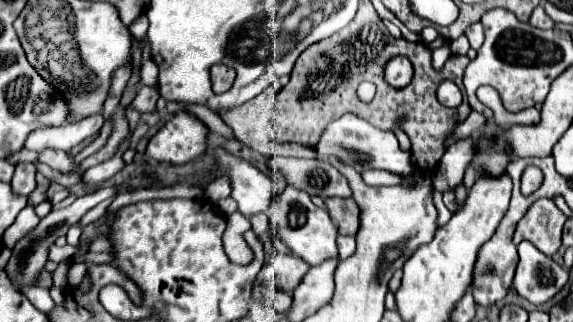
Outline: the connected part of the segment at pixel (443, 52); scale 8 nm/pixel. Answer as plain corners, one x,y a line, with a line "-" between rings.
448,45
446,47
442,47
442,49
436,49
434,53
432,53
432,65
434,65
434,69
442,69
442,65
448,61
448,57
450,57
450,49
448,49

